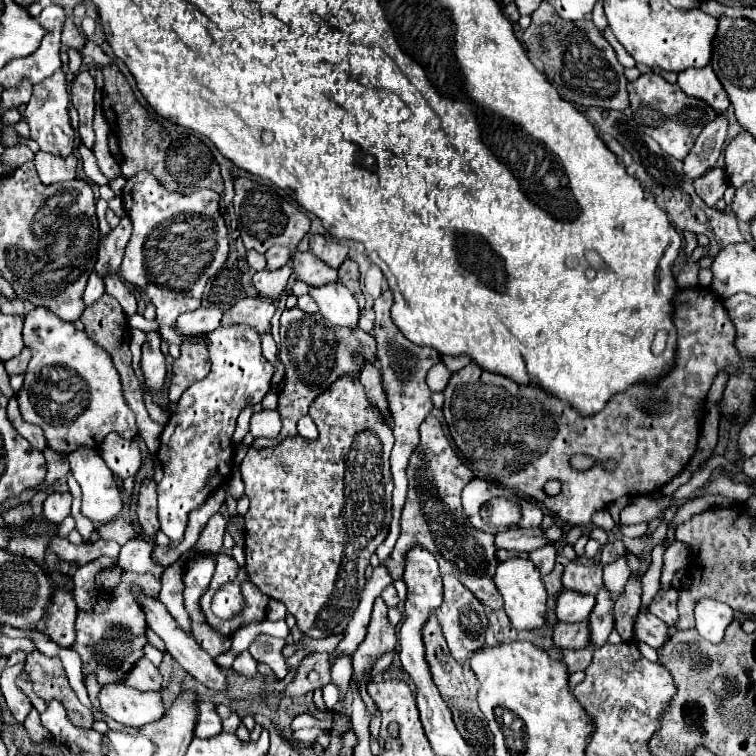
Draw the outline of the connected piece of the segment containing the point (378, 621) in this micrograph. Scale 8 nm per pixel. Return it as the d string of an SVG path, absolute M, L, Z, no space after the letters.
M377 598L365 642L361 642L353 654L353 668L355 668L353 682L357 686L361 682L367 684L371 680L371 672L377 660L383 654L391 652L395 648L395 642L397 642L397 634L395 634L395 628L387 620L387 606L381 598Z

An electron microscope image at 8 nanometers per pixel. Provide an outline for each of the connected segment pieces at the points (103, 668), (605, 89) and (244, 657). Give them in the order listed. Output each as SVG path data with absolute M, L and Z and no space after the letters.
M123 572L121 586L117 586L117 590L113 590L111 606L107 612L103 612L103 614L79 612L79 616L77 616L77 624L75 624L77 640L73 644L73 650L77 650L81 654L83 674L87 676L89 672L95 672L99 678L99 684L119 682L129 672L129 666L133 666L133 662L137 662L143 656L141 650L147 644L145 618L143 618L137 602L133 602L133 596L129 594L131 584L143 586L149 594L155 594L155 596L159 594L159 586L157 586L157 582L153 582L153 578L143 576L143 574Z
M541 2L531 18L533 22L523 34L527 52L533 60L543 62L545 76L565 100L583 108L597 106L625 110L629 106L625 90L627 78L623 74L623 66L619 64L611 44L599 34L591 20L565 22L557 18L557 12L547 2Z
M245 650L245 652L241 652L239 656L237 656L237 660L235 660L235 664L233 664L233 670L235 672L239 672L239 674L243 674L243 676L247 676L247 678L255 678L259 672L257 672L257 660Z

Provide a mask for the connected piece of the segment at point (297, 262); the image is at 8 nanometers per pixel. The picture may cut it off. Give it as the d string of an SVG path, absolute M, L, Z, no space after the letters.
M309 250L307 252L293 252L291 254L291 268L295 276L311 286L321 286L329 282L337 282L337 270L325 266L317 256L313 256Z

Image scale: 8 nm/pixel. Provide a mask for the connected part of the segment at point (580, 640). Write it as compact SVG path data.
M577 622L577 624L557 624L553 632L553 644L555 648L571 648L571 650L581 650L589 644L589 626L587 622Z

